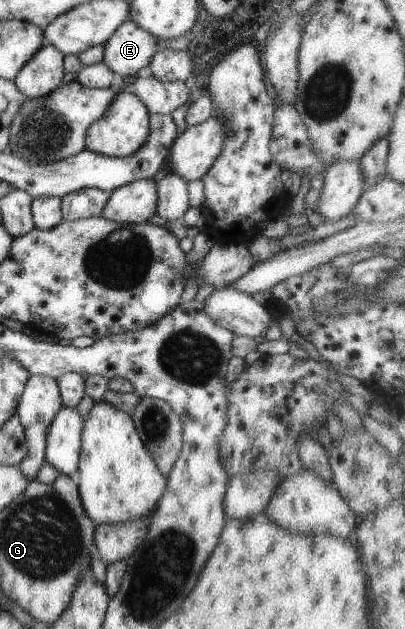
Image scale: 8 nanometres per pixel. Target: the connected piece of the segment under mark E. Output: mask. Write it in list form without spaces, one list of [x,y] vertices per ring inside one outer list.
[[[126,19],[103,45],[102,62],[116,76],[124,79],[141,74],[158,50],[158,39]]]

